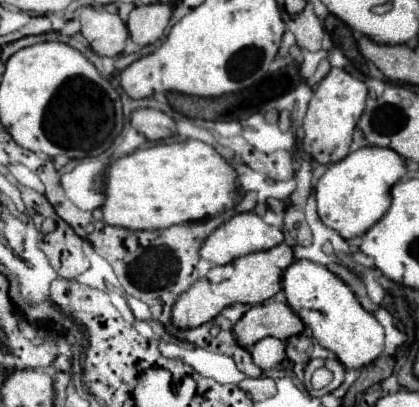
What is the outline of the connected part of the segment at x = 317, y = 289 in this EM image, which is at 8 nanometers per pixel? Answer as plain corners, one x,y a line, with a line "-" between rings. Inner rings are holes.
295,260
283,274
283,292
287,294
287,304
313,332
313,338
333,350
345,368
361,368
371,364
381,356
385,348
385,330
377,318
367,312
353,290
325,266
311,260

